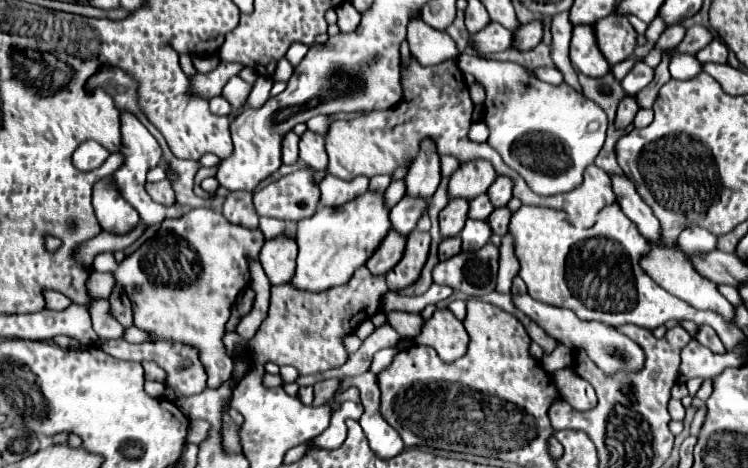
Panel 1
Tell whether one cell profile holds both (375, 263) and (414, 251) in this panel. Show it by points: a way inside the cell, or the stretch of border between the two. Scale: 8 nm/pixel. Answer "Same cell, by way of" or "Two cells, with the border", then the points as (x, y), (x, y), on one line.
Two cells, with the border (384, 275), (387, 274), (389, 270), (392, 270), (401, 261), (401, 258), (403, 257), (405, 251), (405, 246), (407, 245), (408, 236)

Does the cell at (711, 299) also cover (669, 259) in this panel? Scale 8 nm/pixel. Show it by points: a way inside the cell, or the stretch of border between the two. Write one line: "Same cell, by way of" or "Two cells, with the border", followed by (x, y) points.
Same cell, by way of (682, 285)

